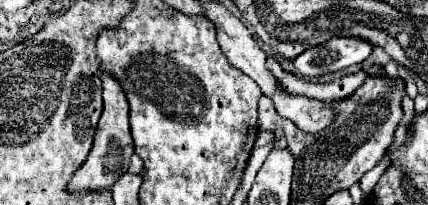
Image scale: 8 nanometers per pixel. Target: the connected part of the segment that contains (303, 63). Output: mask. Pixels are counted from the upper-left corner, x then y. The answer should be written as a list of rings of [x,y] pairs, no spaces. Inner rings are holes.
[[[343,36],[329,40],[327,44],[319,44],[299,54],[293,60],[295,74],[303,78],[323,76],[329,72],[343,70],[345,66],[359,64],[369,58],[373,46],[367,40],[359,40],[357,36]]]

